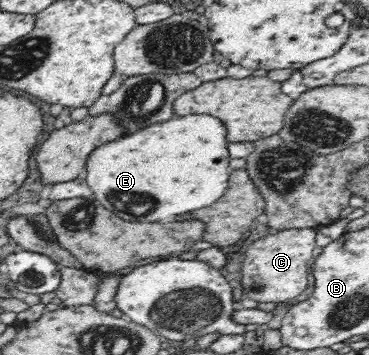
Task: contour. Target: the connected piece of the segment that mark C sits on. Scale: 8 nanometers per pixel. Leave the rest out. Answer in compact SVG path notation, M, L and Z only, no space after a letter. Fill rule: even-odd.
M312 229L271 231L256 240L245 252L241 266L243 297L254 302L280 304L290 301L306 290L308 268L313 260L312 252L317 249Z

